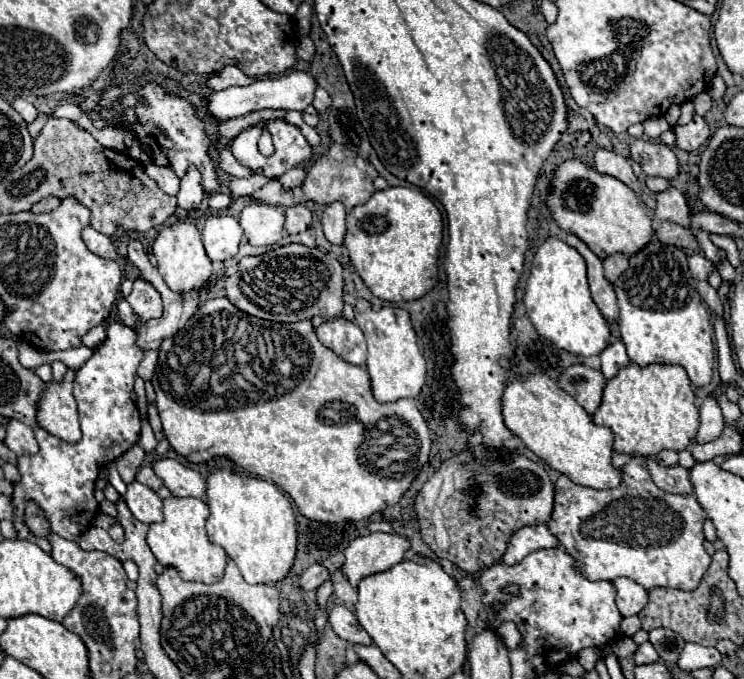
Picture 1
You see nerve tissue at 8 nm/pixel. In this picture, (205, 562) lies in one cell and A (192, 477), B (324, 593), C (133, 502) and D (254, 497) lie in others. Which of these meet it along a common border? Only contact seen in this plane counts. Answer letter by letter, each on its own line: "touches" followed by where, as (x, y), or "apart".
A: touches (187, 497)
B: apart
C: touches (162, 515)
D: touches (206, 532)

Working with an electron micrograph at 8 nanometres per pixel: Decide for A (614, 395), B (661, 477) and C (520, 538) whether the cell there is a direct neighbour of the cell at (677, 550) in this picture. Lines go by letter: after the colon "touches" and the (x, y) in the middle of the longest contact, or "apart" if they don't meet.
A: touches (640, 456)
B: touches (662, 488)
C: touches (552, 534)

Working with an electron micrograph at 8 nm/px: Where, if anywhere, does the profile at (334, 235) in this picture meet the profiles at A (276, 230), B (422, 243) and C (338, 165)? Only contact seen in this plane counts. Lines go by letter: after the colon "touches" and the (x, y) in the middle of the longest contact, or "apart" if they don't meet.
A: apart
B: touches (345, 227)
C: touches (336, 201)

